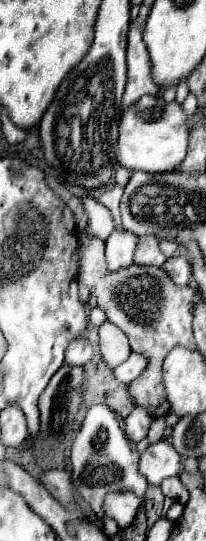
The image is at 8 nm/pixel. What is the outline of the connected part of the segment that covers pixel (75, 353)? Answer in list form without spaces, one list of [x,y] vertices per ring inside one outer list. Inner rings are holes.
[[[75,337],[65,353],[65,365],[73,367],[73,365],[85,365],[89,363],[89,359],[93,357],[93,345],[85,339],[85,337]]]

